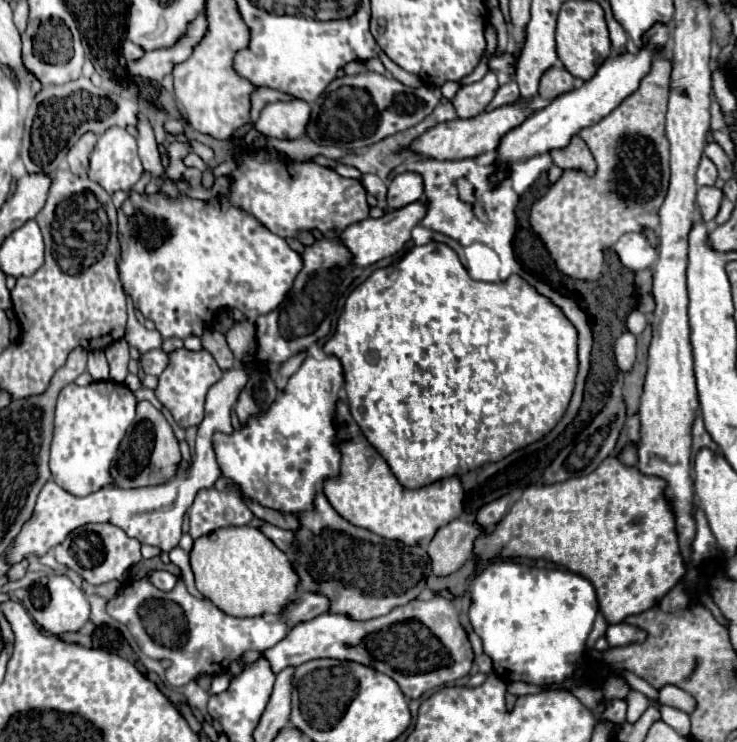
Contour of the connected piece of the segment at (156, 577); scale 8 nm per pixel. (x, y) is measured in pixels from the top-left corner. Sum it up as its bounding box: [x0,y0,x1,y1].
[149,570,179,592]

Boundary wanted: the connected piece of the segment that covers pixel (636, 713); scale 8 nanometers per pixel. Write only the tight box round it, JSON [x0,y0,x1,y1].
[625,690,651,722]

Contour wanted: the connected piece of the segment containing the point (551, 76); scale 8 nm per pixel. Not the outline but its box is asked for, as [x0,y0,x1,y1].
[539,68,573,100]

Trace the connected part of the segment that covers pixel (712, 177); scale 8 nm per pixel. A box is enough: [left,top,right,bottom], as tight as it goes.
[697,156,717,186]

